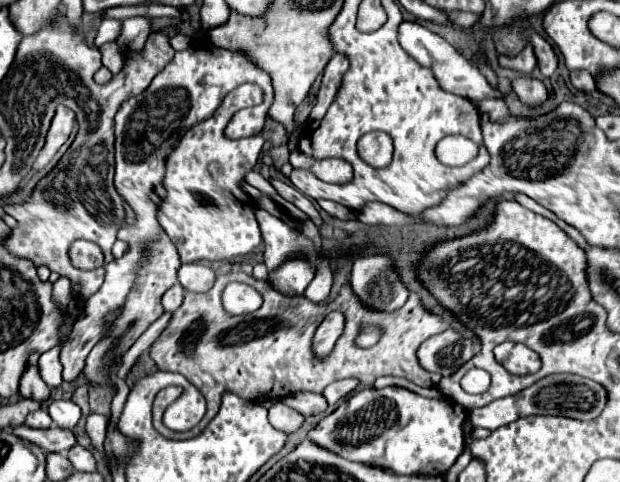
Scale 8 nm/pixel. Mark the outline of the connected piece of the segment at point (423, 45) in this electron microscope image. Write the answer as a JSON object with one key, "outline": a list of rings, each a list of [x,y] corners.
{"outline":[[[401,22],[401,26],[399,26],[399,44],[421,66],[429,66],[433,70],[433,74],[439,80],[443,90],[453,92],[453,94],[468,98],[471,101],[482,100],[484,97],[501,98],[501,92],[497,92],[489,86],[489,82],[481,76],[481,72],[475,68],[475,64],[471,64],[447,40],[433,34],[425,26],[421,26],[417,22]]]}

